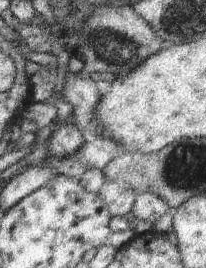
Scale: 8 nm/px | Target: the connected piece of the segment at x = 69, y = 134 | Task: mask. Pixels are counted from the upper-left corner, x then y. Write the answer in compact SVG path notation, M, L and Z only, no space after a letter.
M58 120L52 128L52 134L47 140L51 155L60 159L67 158L67 156L70 158L72 154L83 148L85 140L78 126L61 123Z

